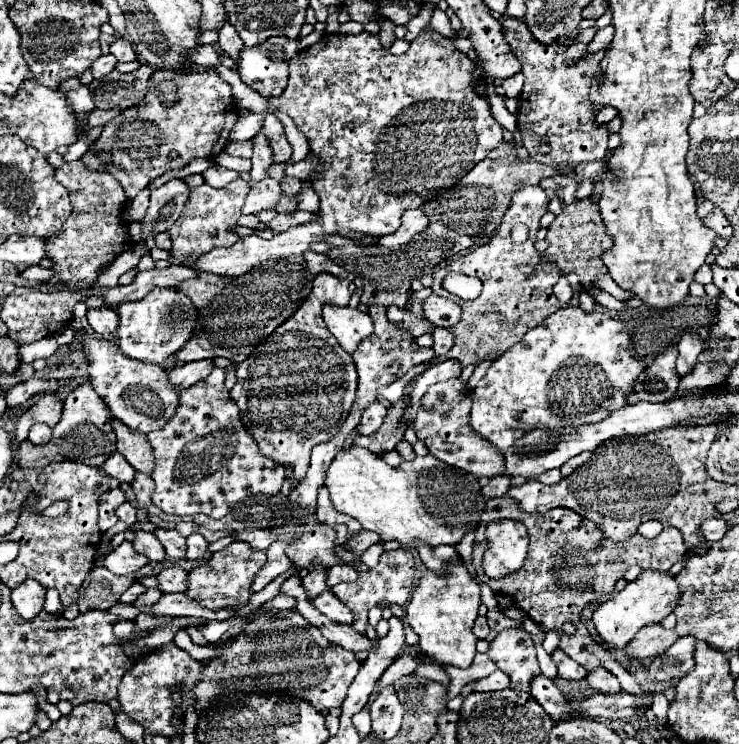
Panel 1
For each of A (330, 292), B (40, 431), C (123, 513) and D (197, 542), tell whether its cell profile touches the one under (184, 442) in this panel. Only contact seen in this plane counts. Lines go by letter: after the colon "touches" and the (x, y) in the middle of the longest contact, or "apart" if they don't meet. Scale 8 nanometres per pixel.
A: touches (251, 435)
B: apart
C: apart
D: apart

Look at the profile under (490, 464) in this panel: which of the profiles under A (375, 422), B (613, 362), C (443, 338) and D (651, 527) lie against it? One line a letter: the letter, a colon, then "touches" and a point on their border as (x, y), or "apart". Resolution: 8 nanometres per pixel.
A: apart
B: touches (475, 431)
C: apart
D: apart

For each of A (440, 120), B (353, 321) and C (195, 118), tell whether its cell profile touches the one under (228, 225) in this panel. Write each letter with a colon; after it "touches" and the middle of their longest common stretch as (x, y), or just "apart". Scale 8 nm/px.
A: touches (213, 249)
B: apart
C: apart

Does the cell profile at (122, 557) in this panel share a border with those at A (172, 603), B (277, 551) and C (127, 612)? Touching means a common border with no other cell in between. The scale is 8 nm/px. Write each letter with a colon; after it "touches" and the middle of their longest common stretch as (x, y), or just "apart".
A: apart
B: apart
C: apart

